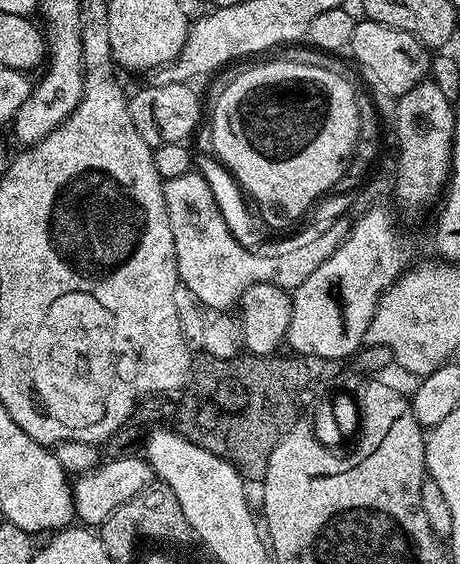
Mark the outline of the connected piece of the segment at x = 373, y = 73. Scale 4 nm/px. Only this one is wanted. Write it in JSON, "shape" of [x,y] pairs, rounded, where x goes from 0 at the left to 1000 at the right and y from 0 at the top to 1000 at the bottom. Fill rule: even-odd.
{"shape":[[[796,34],[774,35],[759,82],[759,94],[772,99],[770,113],[798,128],[798,137],[848,176],[880,168],[907,147],[930,135],[937,121],[939,96],[928,82],[917,80],[898,62],[880,55],[863,55],[854,48],[837,48],[837,41],[820,41]]]}

